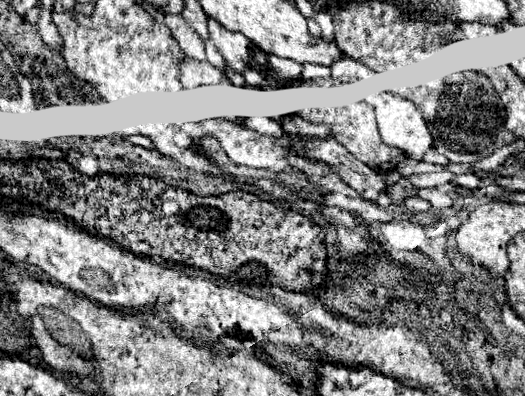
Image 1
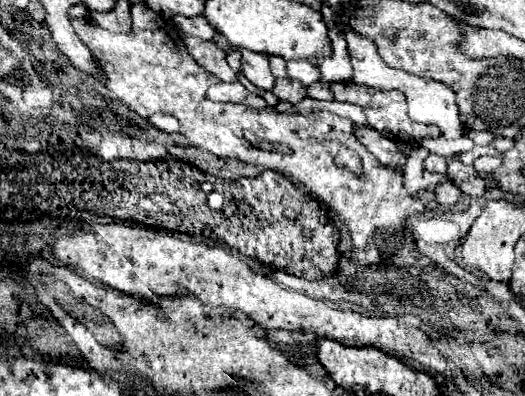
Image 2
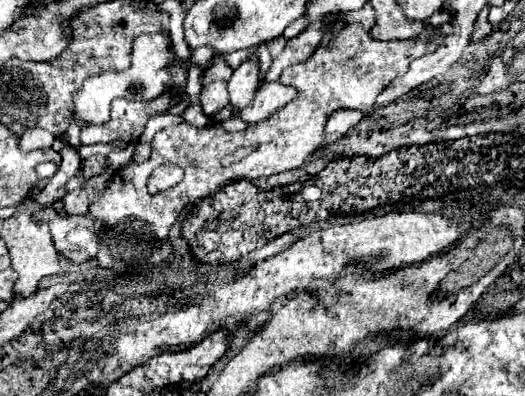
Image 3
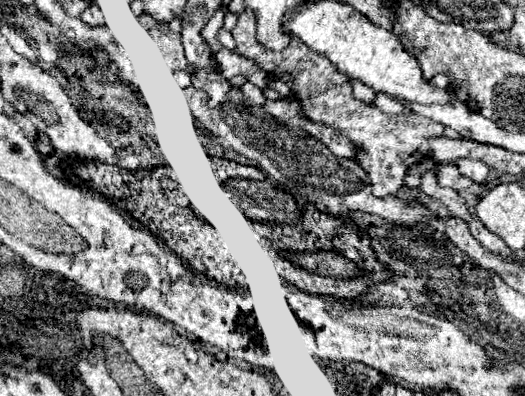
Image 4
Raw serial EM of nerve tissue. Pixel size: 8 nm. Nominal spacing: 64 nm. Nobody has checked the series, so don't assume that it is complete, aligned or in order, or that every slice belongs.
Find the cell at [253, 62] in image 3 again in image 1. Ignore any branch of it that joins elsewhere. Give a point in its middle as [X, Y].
[234, 48]

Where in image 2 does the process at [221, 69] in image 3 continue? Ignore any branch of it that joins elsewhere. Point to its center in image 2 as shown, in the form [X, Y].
[306, 71]

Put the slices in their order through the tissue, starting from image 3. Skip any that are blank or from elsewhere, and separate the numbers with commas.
3, 2, 1, 4

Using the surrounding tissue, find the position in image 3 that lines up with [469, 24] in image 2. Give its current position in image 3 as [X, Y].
[43, 21]

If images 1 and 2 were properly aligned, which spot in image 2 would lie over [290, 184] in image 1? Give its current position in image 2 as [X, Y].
[314, 163]

